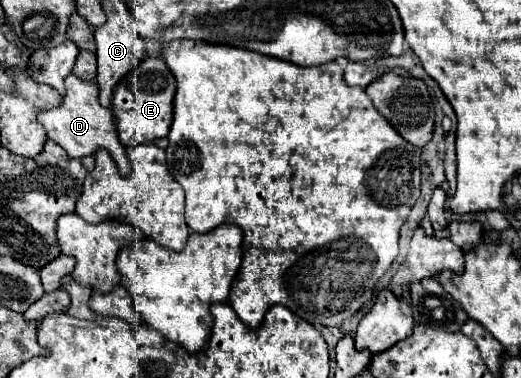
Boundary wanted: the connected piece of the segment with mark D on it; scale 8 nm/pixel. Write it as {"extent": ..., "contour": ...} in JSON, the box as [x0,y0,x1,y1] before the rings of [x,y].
{"extent":[39,75,131,175],"contour":[[[69,75],[65,79],[65,87],[67,87],[67,95],[63,97],[63,105],[57,109],[43,111],[39,115],[39,121],[43,123],[49,139],[53,139],[57,145],[61,145],[69,157],[87,157],[87,155],[97,153],[99,149],[105,149],[117,163],[119,173],[129,175],[131,161],[129,161],[127,149],[117,139],[117,129],[115,129],[111,109],[105,109],[99,103],[97,85],[93,81],[83,81],[75,75]]]}

